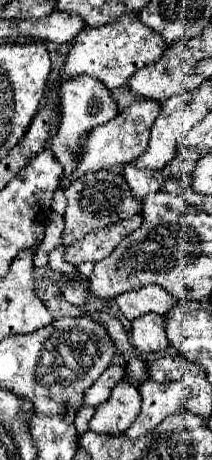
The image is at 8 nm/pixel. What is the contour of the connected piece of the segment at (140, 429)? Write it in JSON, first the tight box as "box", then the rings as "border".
{"box":[124,380,186,440],"border":[[[146,380],[144,386],[138,388],[138,392],[142,396],[142,412],[124,434],[128,440],[136,440],[148,434],[166,416],[180,412],[186,402],[186,392],[184,392],[182,382],[162,382],[160,384],[154,380]]]}

